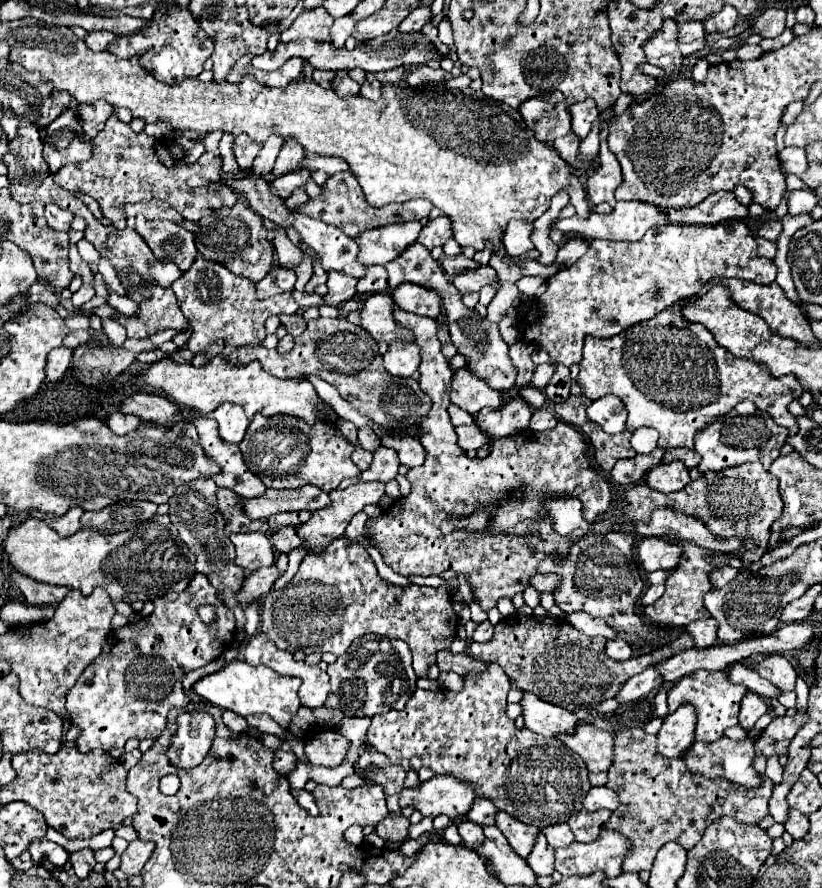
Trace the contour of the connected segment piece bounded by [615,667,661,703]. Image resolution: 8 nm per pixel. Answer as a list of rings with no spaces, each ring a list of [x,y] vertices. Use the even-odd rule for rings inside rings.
[[[647,667],[643,673],[631,677],[623,687],[621,691],[615,695],[615,699],[619,703],[631,703],[631,701],[637,701],[641,697],[645,697],[647,693],[651,693],[653,689],[661,687],[659,683],[659,675],[653,671],[653,667]]]

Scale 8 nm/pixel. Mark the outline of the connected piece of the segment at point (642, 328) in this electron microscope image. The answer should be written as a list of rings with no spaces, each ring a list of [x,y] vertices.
[[[679,305],[611,339],[587,337],[577,383],[581,383],[583,395],[593,401],[607,393],[617,395],[629,413],[627,429],[631,433],[639,427],[657,429],[659,447],[663,449],[693,449],[695,435],[719,415],[729,413],[743,399],[753,401],[757,409],[769,413],[771,419],[787,427],[791,435],[799,429],[787,409],[787,405],[803,393],[799,381],[791,375],[773,377],[763,363],[731,355],[715,343],[703,325],[685,321]]]

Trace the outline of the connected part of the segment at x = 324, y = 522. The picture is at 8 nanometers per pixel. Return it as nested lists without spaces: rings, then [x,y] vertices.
[[[359,481],[357,485],[351,485],[351,487],[343,489],[343,491],[341,491],[341,489],[331,491],[331,493],[329,493],[331,505],[319,509],[319,511],[315,511],[315,513],[311,513],[311,519],[305,521],[305,523],[301,523],[301,525],[295,529],[297,535],[301,537],[301,541],[305,543],[305,551],[307,551],[307,553],[313,553],[313,555],[321,555],[321,553],[325,551],[325,547],[327,547],[335,537],[339,537],[339,535],[345,533],[345,527],[349,525],[349,521],[351,521],[351,517],[353,517],[355,513],[359,513],[365,505],[377,503],[383,495],[385,495],[385,485],[383,485],[383,483],[377,483],[377,481],[373,481],[373,483]]]

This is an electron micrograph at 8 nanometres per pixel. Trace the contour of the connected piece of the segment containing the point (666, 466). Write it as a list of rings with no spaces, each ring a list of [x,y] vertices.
[[[681,461],[673,463],[659,463],[647,473],[645,483],[661,493],[679,491],[689,483],[689,469]]]

